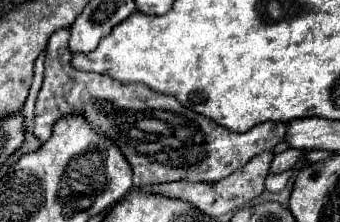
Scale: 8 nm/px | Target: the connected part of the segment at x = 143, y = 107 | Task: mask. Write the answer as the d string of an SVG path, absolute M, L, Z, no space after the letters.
M60 28L52 34L48 42L48 54L46 54L46 70L44 70L44 84L40 88L38 100L36 100L36 116L34 116L34 134L46 142L52 136L54 122L70 116L80 114L86 118L86 122L104 138L114 142L118 150L126 156L128 164L134 170L134 186L146 186L146 184L162 184L162 182L174 182L174 180L188 180L188 182L216 182L226 178L228 174L240 170L244 164L248 164L256 154L270 152L286 134L286 128L282 122L264 122L254 128L250 128L244 134L230 132L206 116L200 116L186 106L178 104L172 96L162 96L156 92L150 92L146 88L128 88L124 84L118 84L116 80L110 80L106 74L94 74L94 72L78 72L70 68L72 52L68 48L70 28Z

